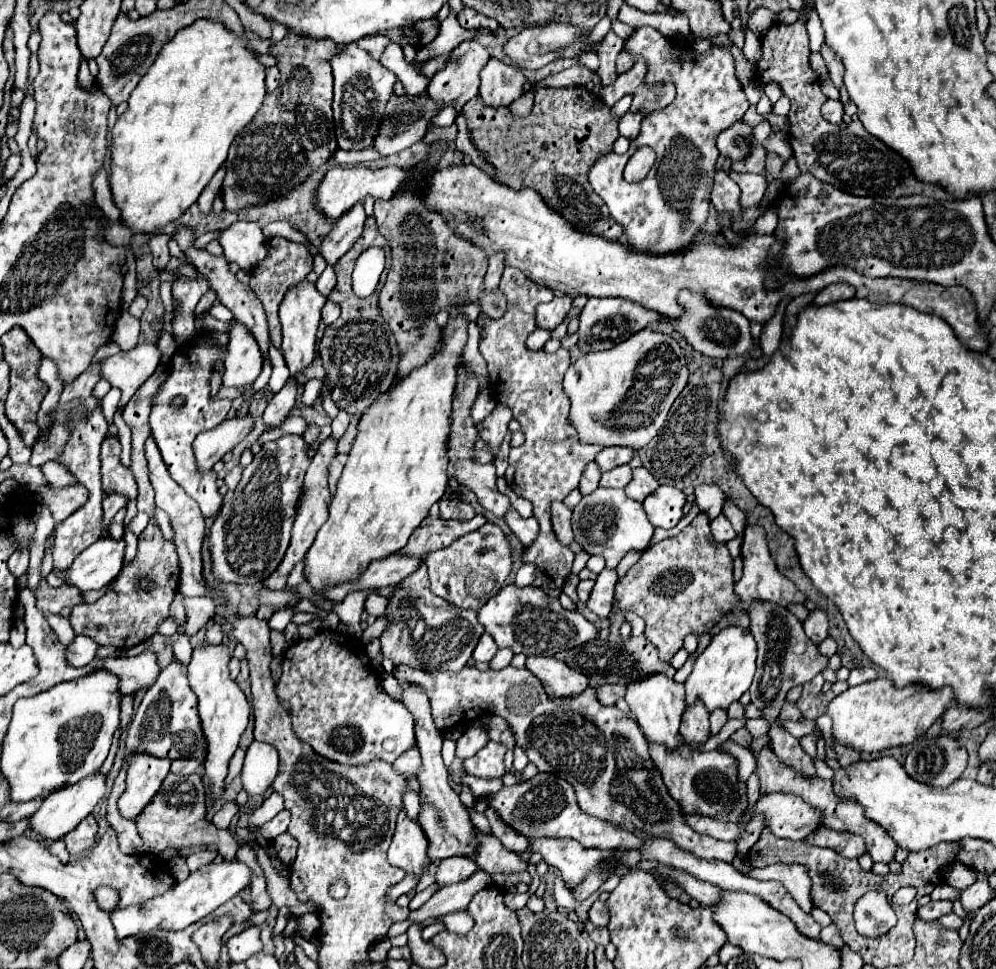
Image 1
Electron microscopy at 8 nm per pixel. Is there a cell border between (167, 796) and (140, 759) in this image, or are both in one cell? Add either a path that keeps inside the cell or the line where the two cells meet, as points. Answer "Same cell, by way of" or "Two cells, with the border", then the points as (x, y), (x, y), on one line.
Two cells, with the border (149, 804), (151, 798), (159, 791), (159, 788), (162, 788), (163, 780), (166, 780), (167, 774), (170, 771)

